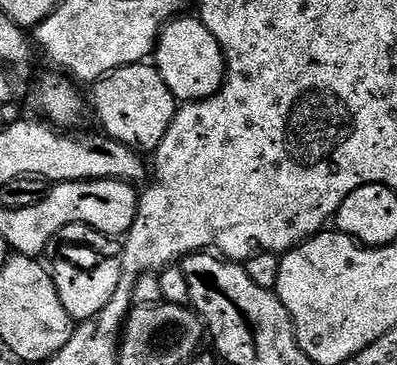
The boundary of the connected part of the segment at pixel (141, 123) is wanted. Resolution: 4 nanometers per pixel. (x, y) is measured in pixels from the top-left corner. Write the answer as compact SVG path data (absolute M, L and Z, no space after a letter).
M150 62L129 64L112 70L101 80L93 81L92 88L92 116L94 112L99 126L102 127L99 129L110 139L139 154L152 154L158 149L180 107L180 102L172 94L172 90L168 90L168 82L160 78L157 67Z

